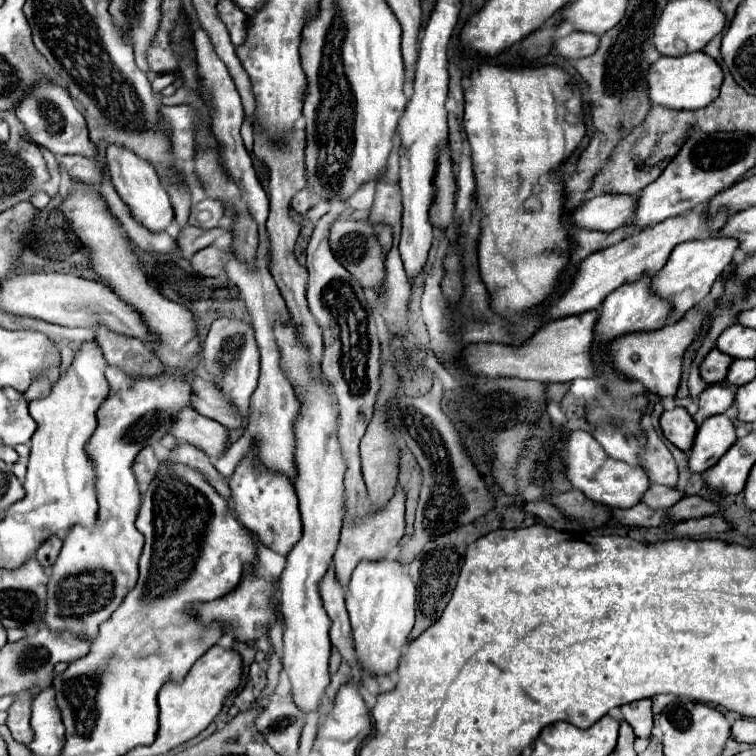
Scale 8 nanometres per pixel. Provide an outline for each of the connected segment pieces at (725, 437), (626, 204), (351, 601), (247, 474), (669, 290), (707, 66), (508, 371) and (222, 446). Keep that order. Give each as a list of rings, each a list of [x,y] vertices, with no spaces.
[[[725,414],[707,418],[695,436],[695,442],[689,450],[689,468],[693,472],[707,472],[715,466],[721,456],[735,444],[735,426]]]
[[[603,194],[591,200],[585,200],[581,208],[575,210],[575,224],[587,230],[599,230],[599,232],[613,232],[629,218],[633,218],[633,202],[637,202],[637,196],[627,194]]]
[[[361,560],[349,580],[345,606],[351,618],[357,658],[369,674],[389,674],[397,668],[397,658],[415,622],[415,584],[399,560]]]
[[[251,452],[237,464],[229,482],[235,502],[235,516],[263,546],[287,556],[293,544],[299,542],[303,530],[295,490],[287,478],[283,478],[281,474],[273,474],[261,462],[259,466],[253,466],[253,456],[255,454]]]
[[[711,236],[707,240],[681,242],[677,248],[673,248],[663,270],[653,276],[653,290],[673,304],[675,320],[679,320],[689,308],[699,304],[709,294],[713,282],[731,264],[737,248],[739,248],[739,242],[735,238],[721,238],[721,236],[715,236],[715,238]]]
[[[691,52],[685,56],[661,56],[649,68],[649,96],[657,106],[669,106],[673,110],[697,110],[705,108],[719,94],[723,82],[721,66],[705,52]]]
[[[589,310],[585,314],[559,318],[545,324],[531,340],[519,348],[503,344],[471,344],[465,352],[463,362],[475,374],[487,378],[495,376],[517,376],[541,382],[569,382],[575,378],[597,378],[597,366],[593,366],[593,328],[597,324],[599,312]]]
[[[185,408],[177,414],[177,422],[173,424],[171,432],[177,440],[189,442],[205,450],[205,454],[217,456],[217,458],[223,456],[231,444],[229,430],[225,426],[197,414],[197,410],[191,410],[191,408],[189,410]]]

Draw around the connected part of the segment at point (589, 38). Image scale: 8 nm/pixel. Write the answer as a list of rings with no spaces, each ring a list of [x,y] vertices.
[[[571,32],[569,36],[555,40],[555,50],[557,50],[557,54],[561,54],[565,58],[585,58],[597,50],[599,42],[601,42],[601,36],[597,36],[597,34]]]

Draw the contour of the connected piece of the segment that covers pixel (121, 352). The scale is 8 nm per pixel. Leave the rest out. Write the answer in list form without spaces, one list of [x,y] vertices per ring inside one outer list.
[[[97,326],[95,336],[109,364],[117,364],[127,372],[137,372],[143,376],[155,376],[163,370],[153,352],[145,348],[143,342],[137,342],[137,338],[113,334],[111,330],[105,330],[105,326]]]

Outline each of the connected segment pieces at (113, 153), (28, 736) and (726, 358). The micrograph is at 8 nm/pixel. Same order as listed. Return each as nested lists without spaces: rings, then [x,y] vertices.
[[[117,146],[107,148],[107,166],[109,166],[111,182],[113,182],[115,190],[117,190],[117,194],[121,196],[121,200],[129,206],[129,212],[133,214],[133,218],[137,222],[143,222],[143,226],[149,232],[167,230],[175,216],[173,216],[169,194],[165,190],[165,186],[159,182],[155,168],[149,166],[149,162],[137,158],[131,150],[117,148]]]
[[[19,694],[15,704],[9,708],[7,726],[11,730],[11,736],[17,742],[25,745],[33,740],[33,731],[30,726],[31,698],[27,694]]]
[[[713,348],[707,358],[701,364],[701,376],[707,384],[719,384],[725,380],[725,374],[729,372],[733,358],[729,354],[721,354],[721,350]]]

